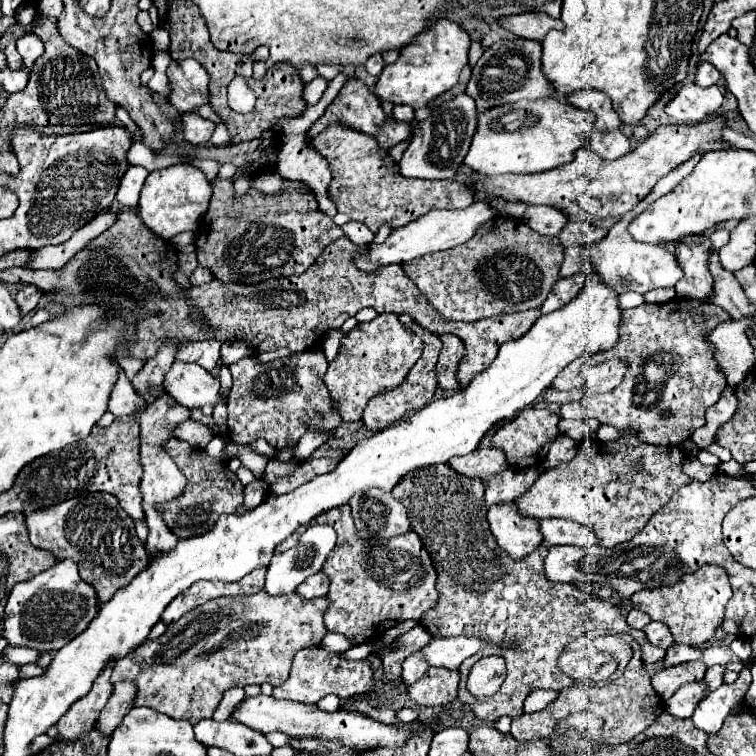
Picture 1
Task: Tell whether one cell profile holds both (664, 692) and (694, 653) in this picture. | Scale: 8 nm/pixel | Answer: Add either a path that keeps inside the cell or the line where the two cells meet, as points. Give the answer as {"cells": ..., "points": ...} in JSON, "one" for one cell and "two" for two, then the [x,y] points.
{"cells":"two","points":[[663,668],[668,669],[669,667],[676,667],[677,665],[682,665],[686,662],[698,661],[701,659]]}

